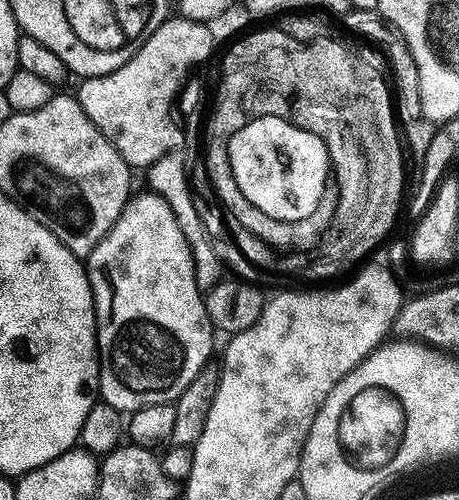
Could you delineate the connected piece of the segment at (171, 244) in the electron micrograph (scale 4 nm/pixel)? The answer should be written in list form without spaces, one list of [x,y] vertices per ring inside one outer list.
[[[148,191],[135,192],[126,202],[116,223],[104,235],[104,239],[100,239],[100,243],[90,252],[90,256],[85,258],[84,264],[92,287],[94,314],[98,324],[98,391],[101,400],[110,404],[122,415],[135,413],[144,407],[152,407],[156,403],[177,402],[179,395],[192,383],[192,379],[196,379],[196,375],[200,375],[203,369],[207,368],[209,361],[206,360],[209,359],[210,352],[214,349],[216,330],[206,310],[203,290],[199,289],[196,283],[194,260],[190,254],[190,248],[176,223],[176,217],[172,215],[172,209],[158,194]]]

